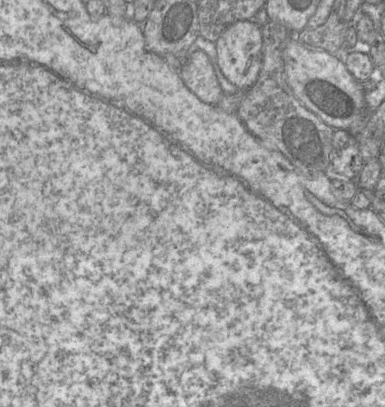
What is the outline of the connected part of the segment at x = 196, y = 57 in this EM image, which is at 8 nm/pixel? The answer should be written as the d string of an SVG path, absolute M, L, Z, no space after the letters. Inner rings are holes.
M194 51L188 55L180 69L180 77L185 86L204 103L215 105L220 101L222 95L228 95L223 93L213 65L204 51Z

